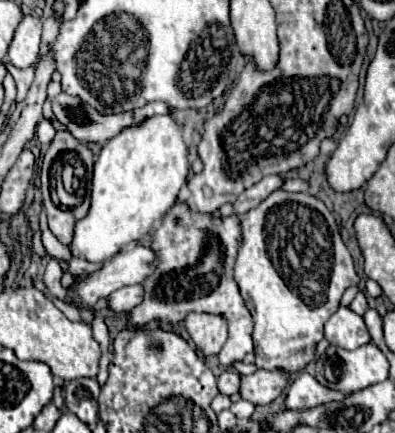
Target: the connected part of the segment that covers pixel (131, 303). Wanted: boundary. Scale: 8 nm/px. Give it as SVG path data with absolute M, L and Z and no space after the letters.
M142 284L124 286L114 294L110 294L110 308L114 312L130 312L140 302L142 302Z

